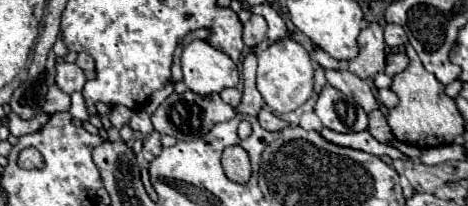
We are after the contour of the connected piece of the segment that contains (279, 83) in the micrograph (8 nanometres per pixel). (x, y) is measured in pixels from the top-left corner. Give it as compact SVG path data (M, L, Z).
M297 41L273 43L271 47L267 47L259 55L257 89L263 95L265 103L277 113L287 113L303 105L313 93L313 63L307 49Z

